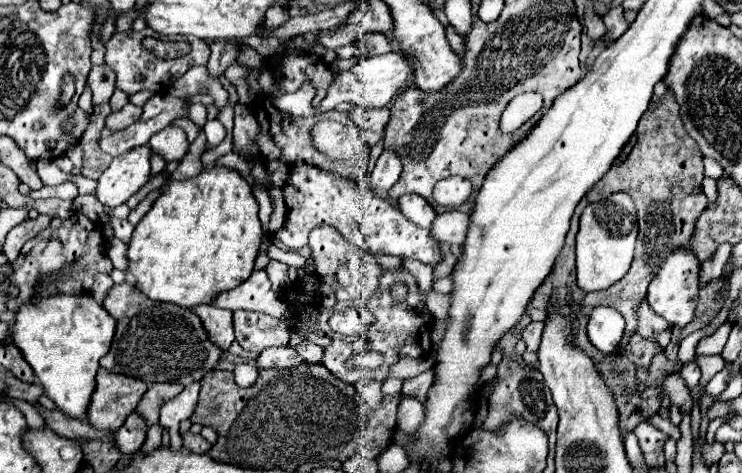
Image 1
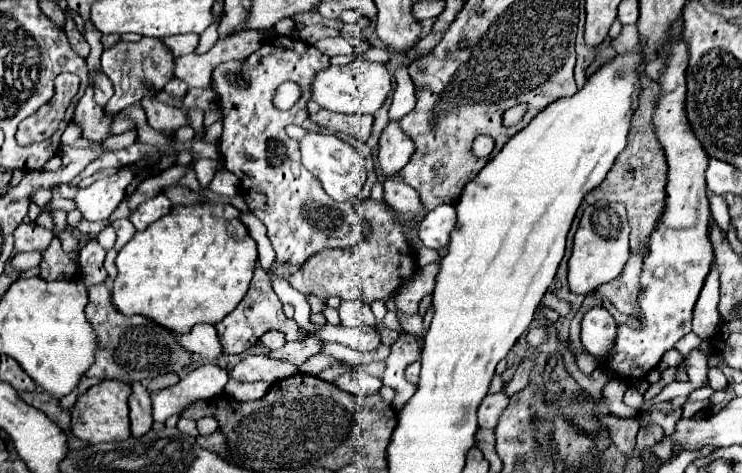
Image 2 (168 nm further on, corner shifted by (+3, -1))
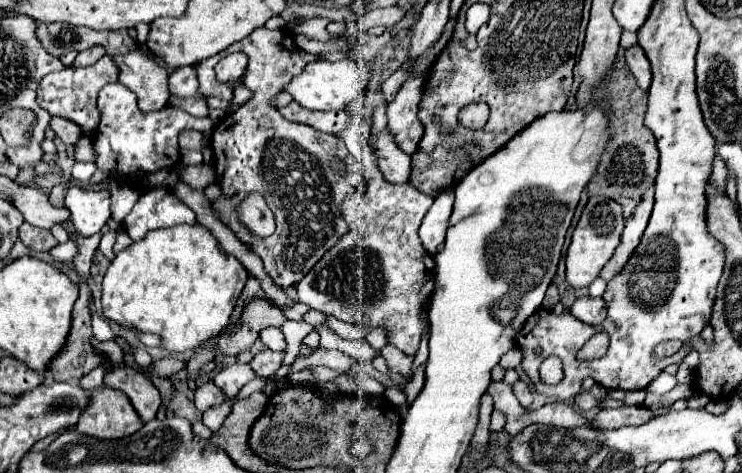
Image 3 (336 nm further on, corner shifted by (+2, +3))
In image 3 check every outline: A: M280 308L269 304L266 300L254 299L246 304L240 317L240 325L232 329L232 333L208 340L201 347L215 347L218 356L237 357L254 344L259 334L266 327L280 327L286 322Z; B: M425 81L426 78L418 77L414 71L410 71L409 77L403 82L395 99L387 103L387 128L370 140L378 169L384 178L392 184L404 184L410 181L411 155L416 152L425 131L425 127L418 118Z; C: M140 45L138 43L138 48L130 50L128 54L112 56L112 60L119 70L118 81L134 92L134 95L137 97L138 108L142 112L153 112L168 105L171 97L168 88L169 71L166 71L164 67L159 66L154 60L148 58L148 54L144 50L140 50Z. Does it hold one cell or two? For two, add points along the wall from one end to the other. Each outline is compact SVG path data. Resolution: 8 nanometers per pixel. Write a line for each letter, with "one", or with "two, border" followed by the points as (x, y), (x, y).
A: one
B: two, border (388, 128), (395, 143), (410, 155)
C: one

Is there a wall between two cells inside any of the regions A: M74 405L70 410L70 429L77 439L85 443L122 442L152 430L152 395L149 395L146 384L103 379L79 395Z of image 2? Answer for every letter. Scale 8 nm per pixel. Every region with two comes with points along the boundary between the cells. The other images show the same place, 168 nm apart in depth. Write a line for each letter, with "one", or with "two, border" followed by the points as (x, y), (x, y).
A: two, border (130, 383), (131, 392), (127, 399), (127, 406), (131, 436)

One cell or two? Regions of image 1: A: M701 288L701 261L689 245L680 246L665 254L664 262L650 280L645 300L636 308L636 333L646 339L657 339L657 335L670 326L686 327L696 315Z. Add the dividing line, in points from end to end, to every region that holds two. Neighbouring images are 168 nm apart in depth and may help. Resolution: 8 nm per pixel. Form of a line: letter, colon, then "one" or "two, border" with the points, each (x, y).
A: two, border (646, 299), (649, 306), (669, 326)

